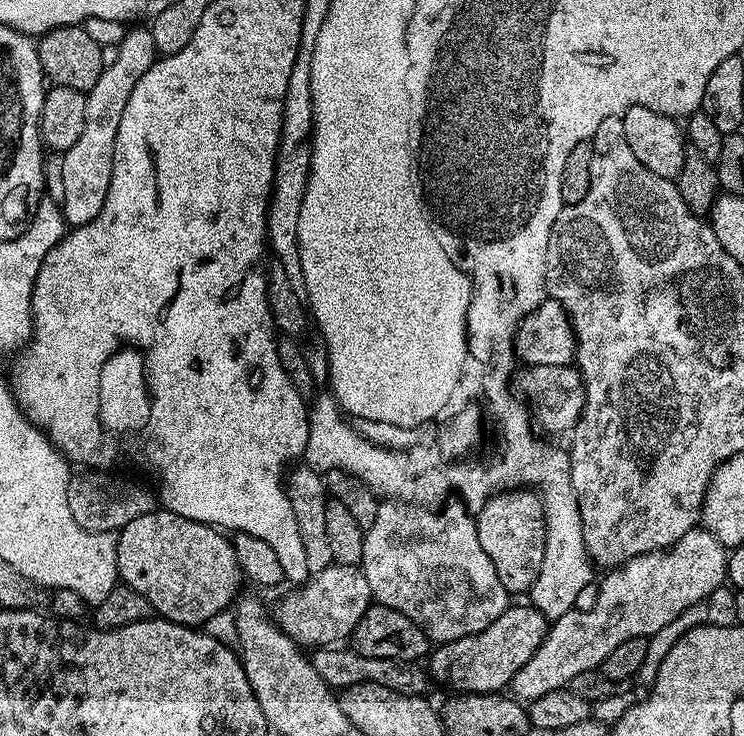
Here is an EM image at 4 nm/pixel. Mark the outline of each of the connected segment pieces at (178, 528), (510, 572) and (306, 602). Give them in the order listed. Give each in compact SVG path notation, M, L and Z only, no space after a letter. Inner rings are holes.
M153 510L142 514L142 518L134 518L134 522L121 528L116 537L116 545L118 577L123 587L138 590L150 602L157 617L173 620L176 624L204 626L207 620L214 619L228 603L229 607L241 591L242 573L232 541L211 524L199 524L167 510Z
M524 486L499 491L488 497L480 512L475 513L474 519L478 542L482 542L482 550L486 550L490 562L494 562L498 582L502 582L509 594L531 593L536 585L538 570L542 570L542 558L546 554L544 504L539 495Z
M333 562L326 570L309 575L308 579L292 590L289 596L282 597L276 612L274 608L274 620L289 638L301 646L307 646L307 644L312 644L311 646L336 646L351 637L362 618L362 614L366 614L366 610L371 608L373 603L374 597L370 590L370 582L366 582L364 571L357 565Z

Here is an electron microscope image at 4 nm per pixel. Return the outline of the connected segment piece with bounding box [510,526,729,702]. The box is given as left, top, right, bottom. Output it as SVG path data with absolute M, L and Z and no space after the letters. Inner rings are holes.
M697 526L665 551L648 552L605 571L604 585L589 608L577 607L551 621L530 662L514 674L511 695L527 702L550 690L567 688L578 674L599 669L606 654L622 642L639 636L650 638L658 630L671 629L674 618L706 601L716 587L725 583L728 554L725 541Z

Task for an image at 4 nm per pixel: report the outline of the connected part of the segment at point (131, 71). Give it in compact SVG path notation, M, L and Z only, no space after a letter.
M132 26L127 29L124 40L114 48L116 57L109 59L104 65L98 82L85 95L86 102L86 126L82 126L82 134L78 142L70 146L63 153L60 164L60 196L62 201L62 215L65 225L79 226L98 218L102 206L106 202L106 194L110 190L110 174L114 170L114 142L118 134L118 122L122 122L122 110L126 110L126 102L130 102L130 94L134 94L134 86L138 86L138 78L150 70L150 66L158 59L156 43L151 27Z

